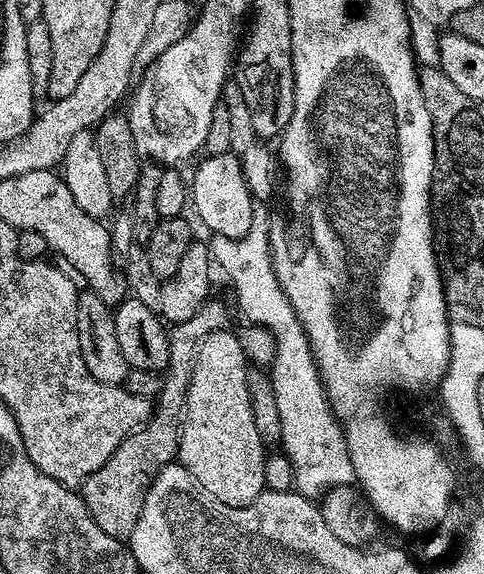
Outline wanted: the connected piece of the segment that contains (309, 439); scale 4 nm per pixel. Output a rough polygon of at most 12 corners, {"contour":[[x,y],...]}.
{"contour":[[242,294],[268,372],[293,489],[355,481],[342,424],[285,294]]}

